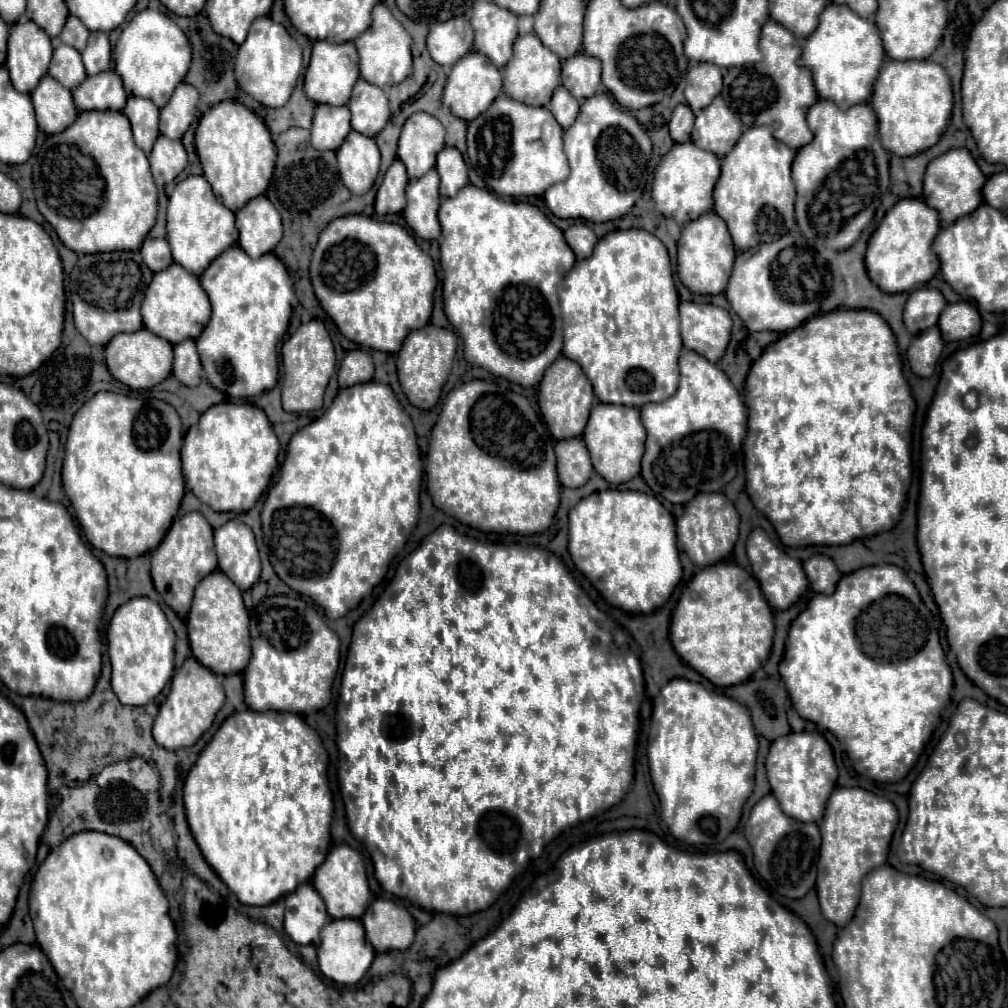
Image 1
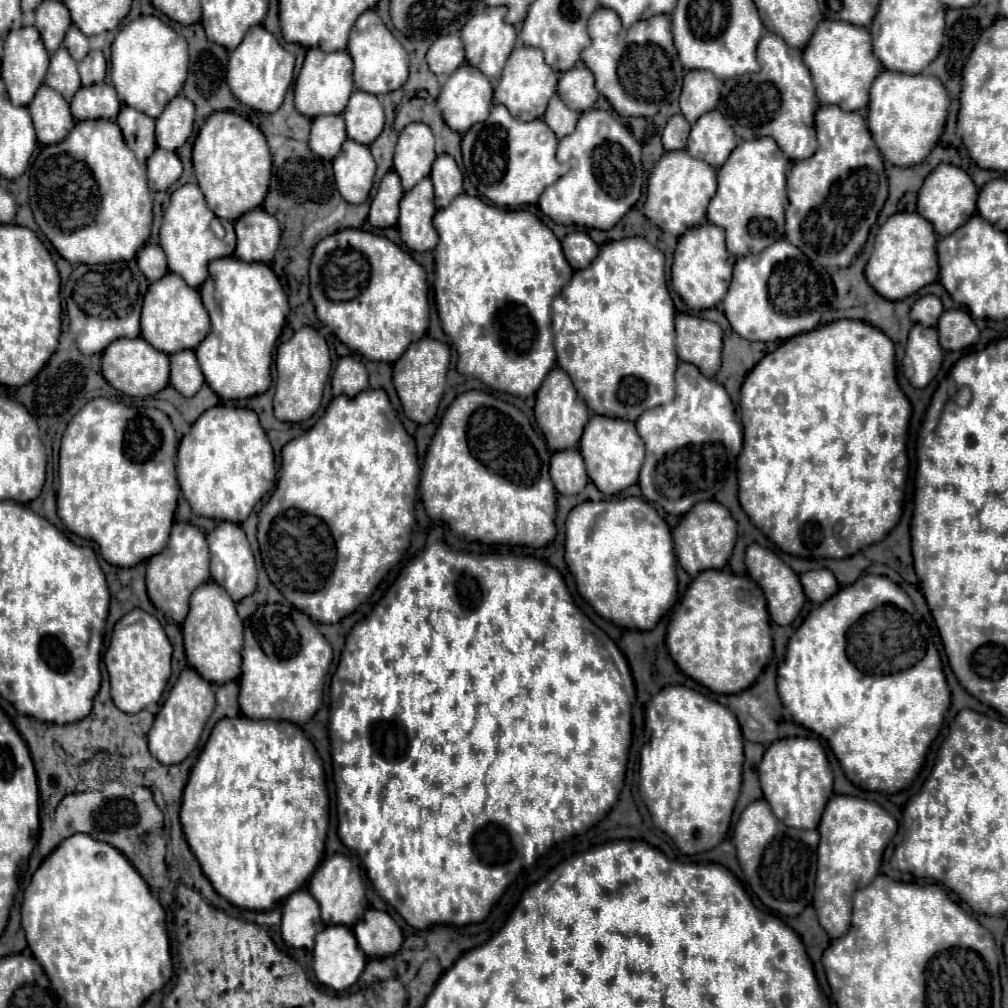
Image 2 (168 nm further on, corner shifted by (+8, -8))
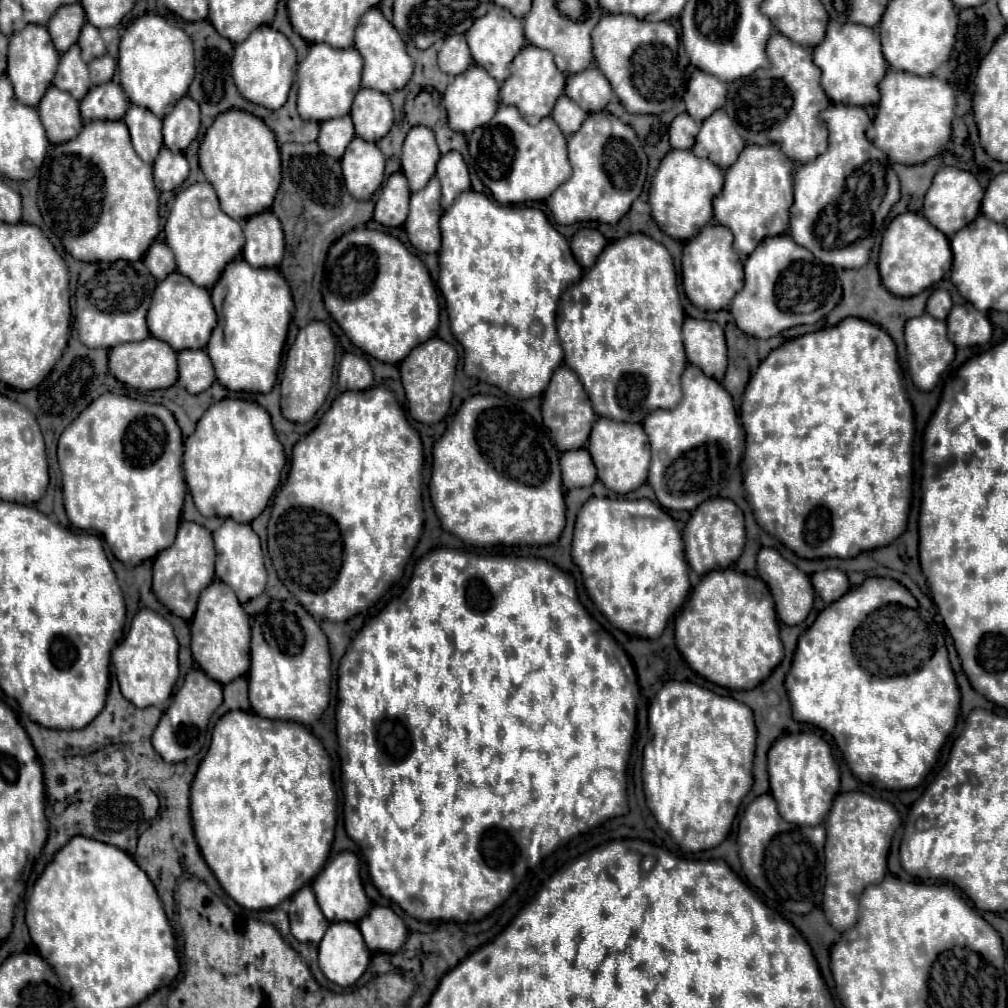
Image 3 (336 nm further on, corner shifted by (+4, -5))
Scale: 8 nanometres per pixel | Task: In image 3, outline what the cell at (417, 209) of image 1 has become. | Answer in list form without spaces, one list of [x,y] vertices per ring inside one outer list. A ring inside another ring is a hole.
[[[431,177],[425,189],[411,193],[405,231],[411,245],[423,253],[435,253],[441,247],[439,219],[443,215],[443,209],[439,205],[439,197],[441,197],[441,187],[437,177]]]

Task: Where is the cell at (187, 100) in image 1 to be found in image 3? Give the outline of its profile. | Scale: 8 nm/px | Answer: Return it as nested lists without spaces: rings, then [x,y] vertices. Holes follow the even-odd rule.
[[[191,97],[177,101],[171,113],[163,117],[165,147],[173,153],[183,153],[199,133],[199,105]]]

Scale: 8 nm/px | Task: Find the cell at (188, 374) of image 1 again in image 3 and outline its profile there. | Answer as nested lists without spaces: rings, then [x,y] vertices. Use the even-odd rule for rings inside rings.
[[[205,349],[179,351],[177,359],[179,359],[179,383],[189,393],[195,395],[211,387],[211,383],[215,381],[215,373]]]

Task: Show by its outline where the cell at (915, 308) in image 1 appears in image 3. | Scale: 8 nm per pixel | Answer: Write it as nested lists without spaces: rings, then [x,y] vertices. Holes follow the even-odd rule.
[[[935,289],[935,291],[931,293],[931,297],[927,299],[925,311],[927,311],[931,317],[937,317],[937,319],[943,321],[943,319],[949,315],[951,305],[953,305],[953,303],[951,303],[949,293],[943,291],[943,289]]]

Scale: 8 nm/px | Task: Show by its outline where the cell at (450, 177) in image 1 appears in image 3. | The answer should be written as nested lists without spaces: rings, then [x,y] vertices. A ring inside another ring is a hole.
[[[449,151],[449,153],[441,155],[441,159],[437,163],[437,179],[441,181],[441,207],[443,209],[449,209],[453,199],[459,193],[471,189],[467,165],[465,165],[461,153],[457,153],[457,151]]]

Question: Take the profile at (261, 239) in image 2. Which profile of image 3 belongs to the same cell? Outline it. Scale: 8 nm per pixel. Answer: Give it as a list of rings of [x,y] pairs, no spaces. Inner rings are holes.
[[[263,211],[249,217],[243,225],[245,261],[253,267],[279,267],[285,251],[281,221],[271,211]]]

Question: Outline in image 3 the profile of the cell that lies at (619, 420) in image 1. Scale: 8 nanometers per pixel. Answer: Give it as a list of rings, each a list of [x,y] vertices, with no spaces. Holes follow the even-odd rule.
[[[599,417],[593,425],[593,433],[589,435],[587,449],[597,465],[597,477],[607,489],[625,495],[647,481],[649,441],[639,423],[617,423],[613,419]]]

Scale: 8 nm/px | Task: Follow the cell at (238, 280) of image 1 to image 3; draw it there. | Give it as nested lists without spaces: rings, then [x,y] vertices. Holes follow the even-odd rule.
[[[237,257],[225,267],[225,273],[221,273],[217,285],[211,289],[211,299],[217,313],[217,327],[213,329],[205,351],[213,361],[217,381],[229,391],[269,393],[277,379],[287,327],[291,321],[291,313],[295,309],[287,281],[277,269],[253,269],[245,259]]]

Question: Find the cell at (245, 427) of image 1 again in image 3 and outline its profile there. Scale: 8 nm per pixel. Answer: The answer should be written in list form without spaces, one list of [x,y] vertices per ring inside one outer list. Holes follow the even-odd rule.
[[[221,399],[197,421],[197,429],[184,441],[183,471],[193,503],[205,517],[231,517],[251,523],[275,493],[285,465],[283,445],[271,425],[269,413],[251,401]]]

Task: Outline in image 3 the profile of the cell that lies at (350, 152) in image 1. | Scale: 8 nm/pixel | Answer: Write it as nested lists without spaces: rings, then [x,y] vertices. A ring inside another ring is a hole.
[[[355,137],[341,159],[341,167],[347,191],[359,201],[369,201],[383,181],[385,157],[375,143]]]

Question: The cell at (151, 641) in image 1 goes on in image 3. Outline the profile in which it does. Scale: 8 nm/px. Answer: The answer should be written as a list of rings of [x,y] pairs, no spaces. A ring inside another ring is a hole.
[[[141,609],[133,617],[125,639],[111,653],[111,663],[115,667],[123,697],[135,707],[151,707],[167,701],[179,675],[177,649],[179,643],[173,627],[153,609]]]

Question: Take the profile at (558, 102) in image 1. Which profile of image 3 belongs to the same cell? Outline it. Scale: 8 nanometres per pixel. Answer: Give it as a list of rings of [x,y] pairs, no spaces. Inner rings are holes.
[[[561,95],[557,99],[557,105],[553,107],[551,117],[553,117],[553,121],[557,121],[559,129],[565,133],[565,137],[569,137],[581,127],[587,113],[575,101],[569,101],[569,97]]]

